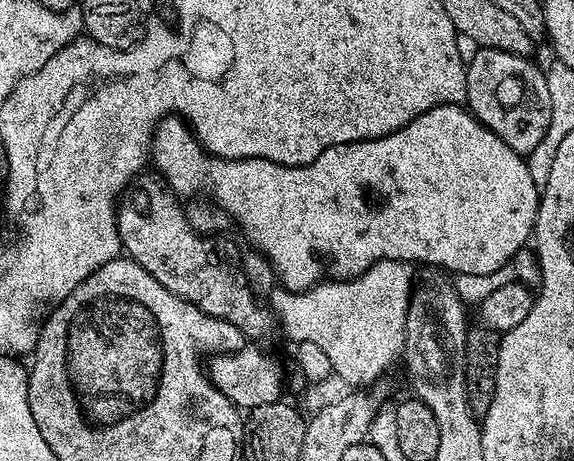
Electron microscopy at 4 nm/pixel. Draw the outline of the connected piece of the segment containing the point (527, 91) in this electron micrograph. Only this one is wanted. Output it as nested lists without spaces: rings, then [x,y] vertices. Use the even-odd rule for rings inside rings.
[[[485,47],[467,60],[468,101],[467,108],[478,122],[486,125],[510,149],[527,156],[546,136],[550,125],[551,105],[547,88],[547,77],[543,70],[536,68],[531,58],[514,53]]]

